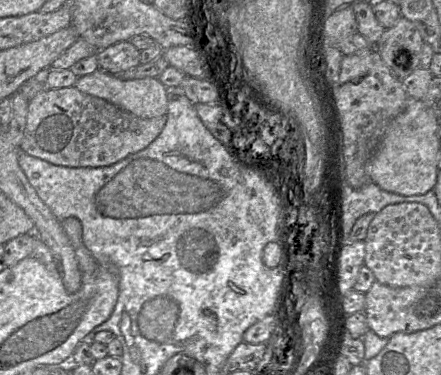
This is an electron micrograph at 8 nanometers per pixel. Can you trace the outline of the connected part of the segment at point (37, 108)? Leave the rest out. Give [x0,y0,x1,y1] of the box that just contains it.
[20,86,167,167]

